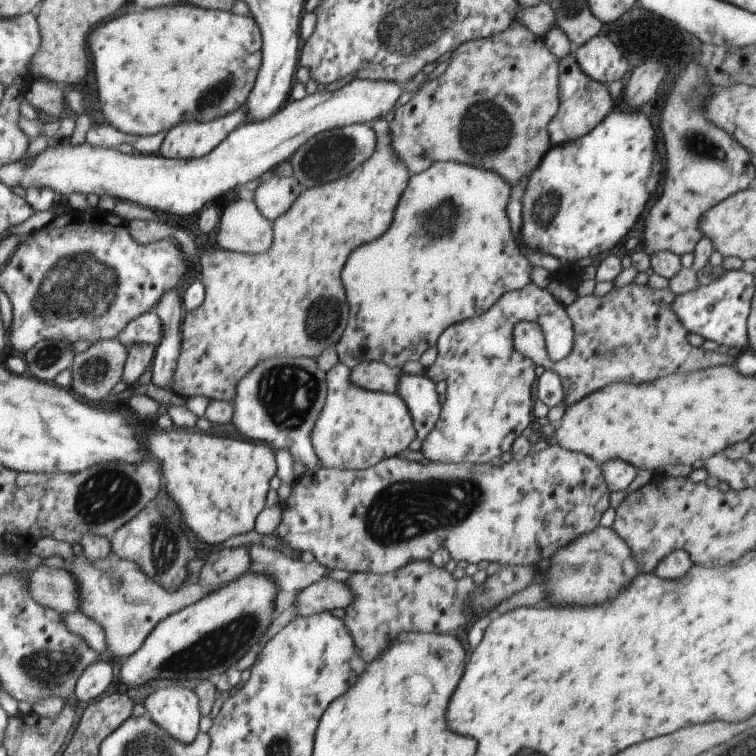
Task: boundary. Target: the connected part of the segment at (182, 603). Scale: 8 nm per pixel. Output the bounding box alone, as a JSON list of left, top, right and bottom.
[63,553,212,658]

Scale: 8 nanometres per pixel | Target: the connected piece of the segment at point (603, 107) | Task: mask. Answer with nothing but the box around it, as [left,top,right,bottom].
[547,54,617,146]

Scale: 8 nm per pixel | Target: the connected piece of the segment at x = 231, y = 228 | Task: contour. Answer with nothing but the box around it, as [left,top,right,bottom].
[216,198,273,254]

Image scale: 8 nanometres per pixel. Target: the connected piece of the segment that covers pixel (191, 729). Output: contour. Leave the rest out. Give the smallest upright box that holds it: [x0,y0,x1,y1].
[144,686,200,744]

